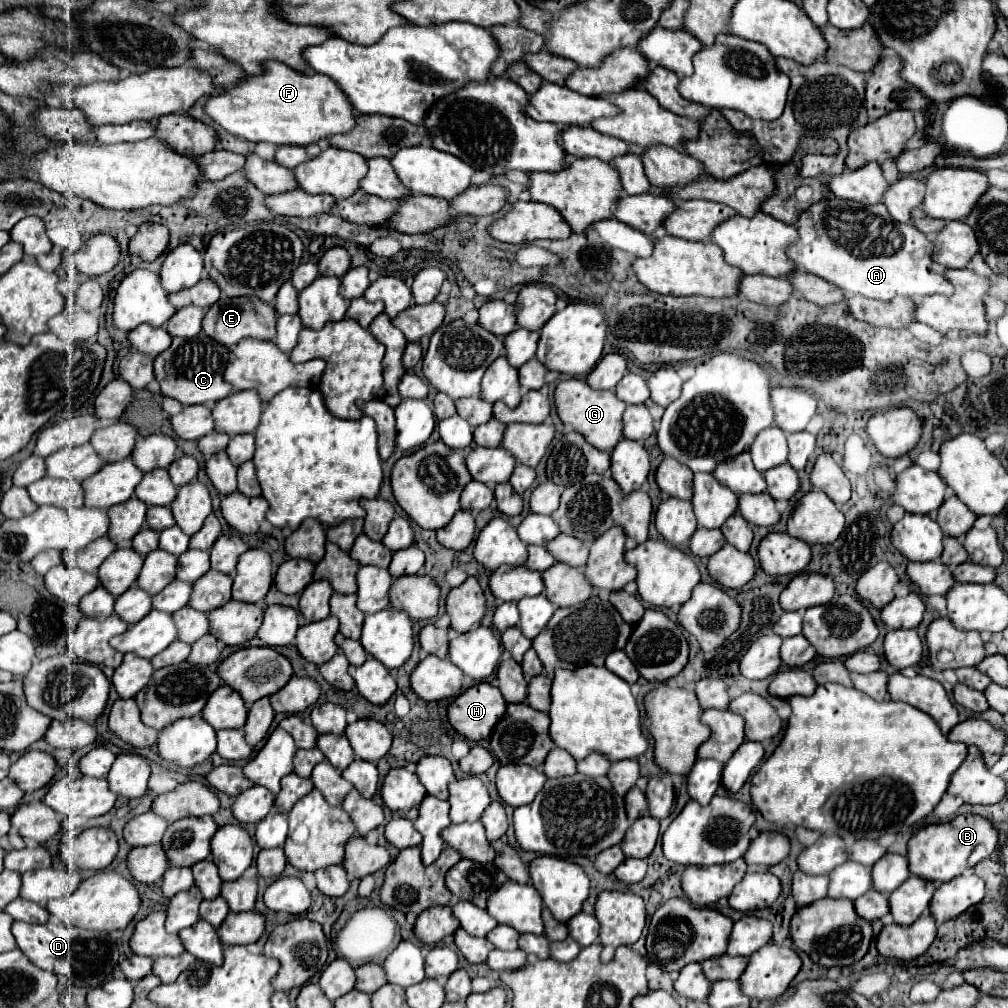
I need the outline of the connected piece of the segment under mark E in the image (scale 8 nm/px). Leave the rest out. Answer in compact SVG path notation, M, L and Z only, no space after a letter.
M222 296L216 304L212 304L202 320L202 330L212 338L218 340L220 344L232 348L236 346L242 338L258 338L258 340L274 340L276 336L276 320L278 314L274 310L274 306L256 300L256 298L230 298L230 296Z

